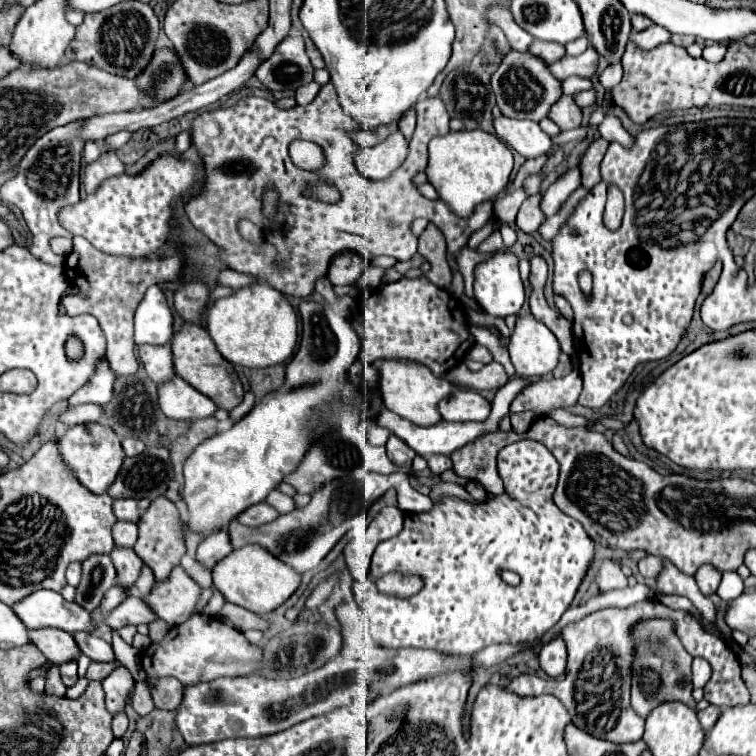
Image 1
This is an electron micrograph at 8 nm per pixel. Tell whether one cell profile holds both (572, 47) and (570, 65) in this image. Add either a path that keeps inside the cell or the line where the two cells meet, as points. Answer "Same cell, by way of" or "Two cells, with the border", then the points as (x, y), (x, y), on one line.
Two cells, with the border (566, 55), (580, 56), (581, 54), (583, 54), (583, 52), (585, 52), (585, 50), (587, 50), (587, 48), (590, 45)

